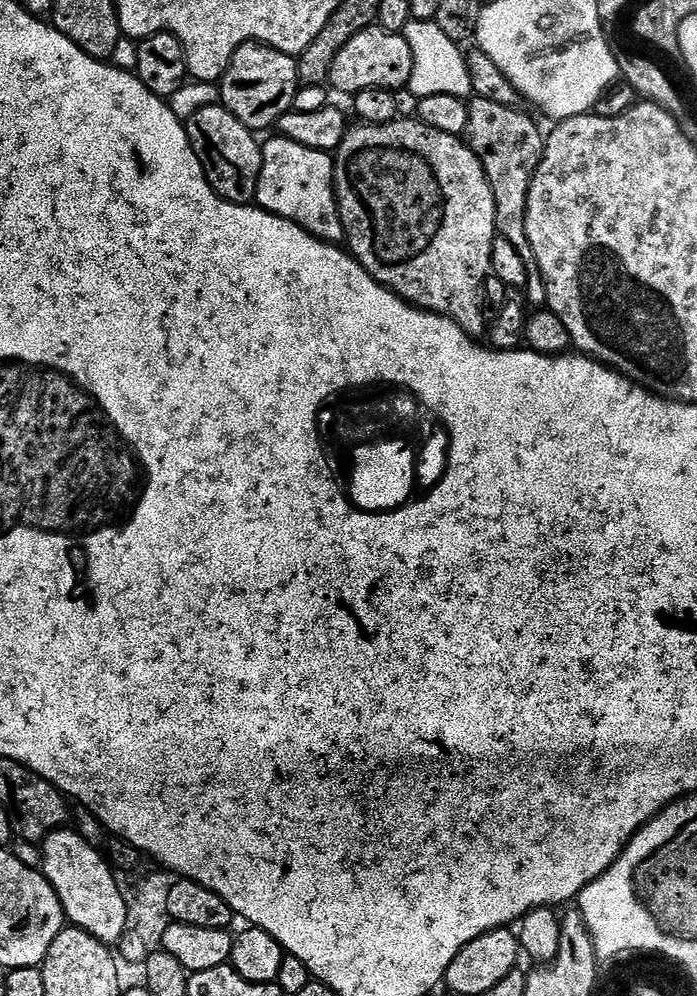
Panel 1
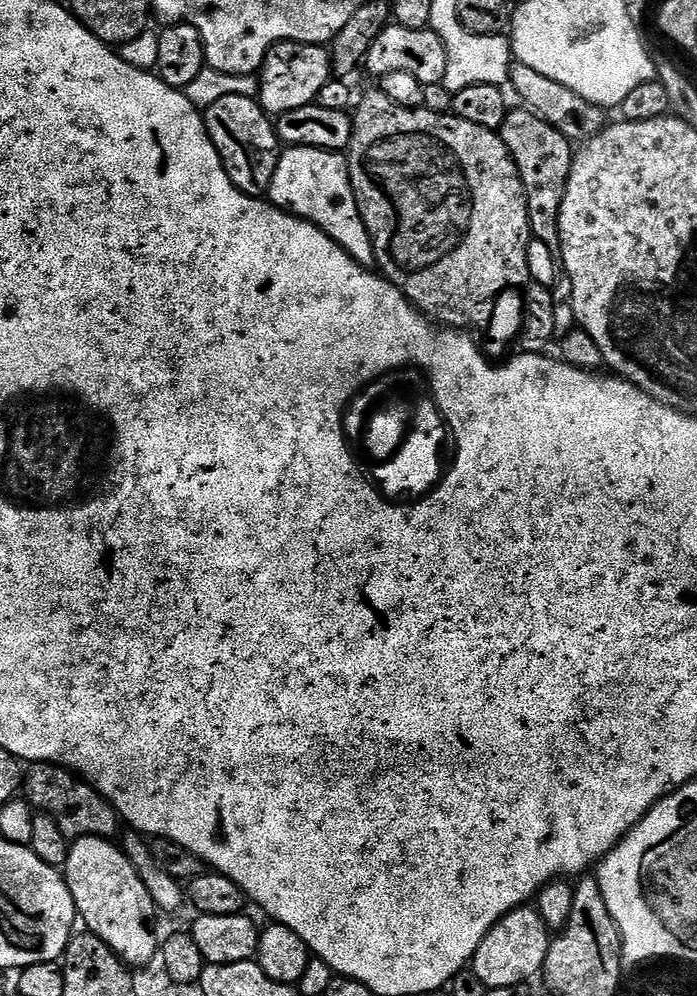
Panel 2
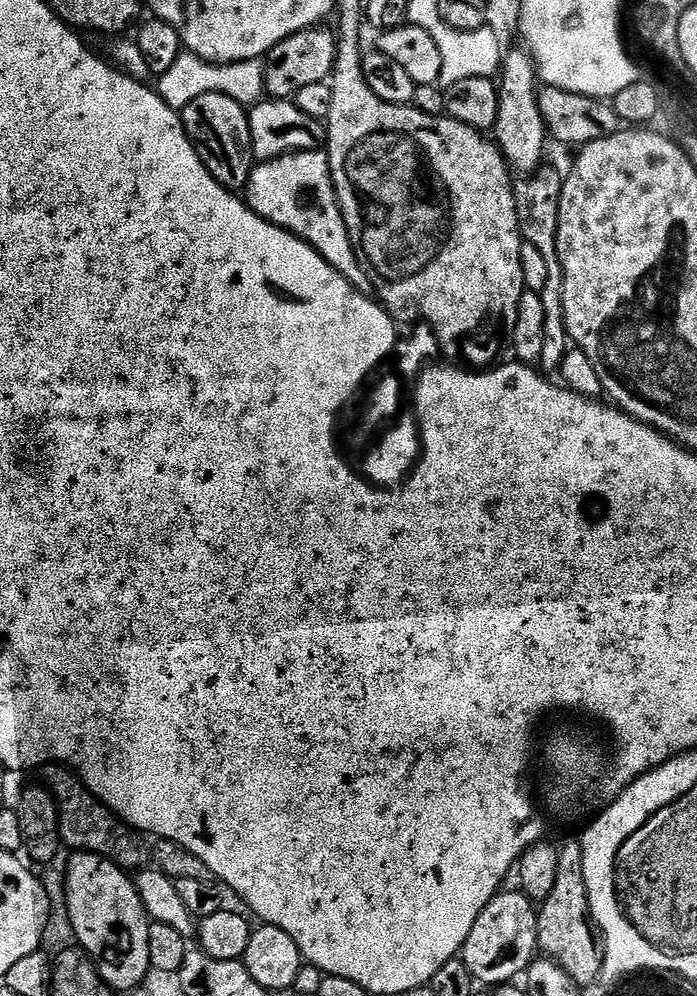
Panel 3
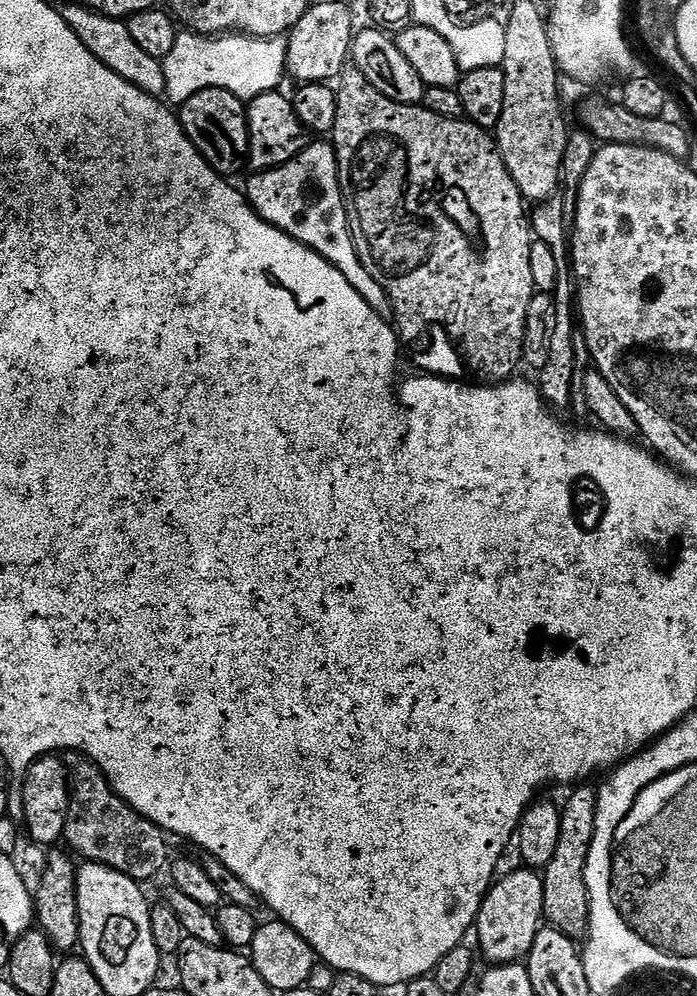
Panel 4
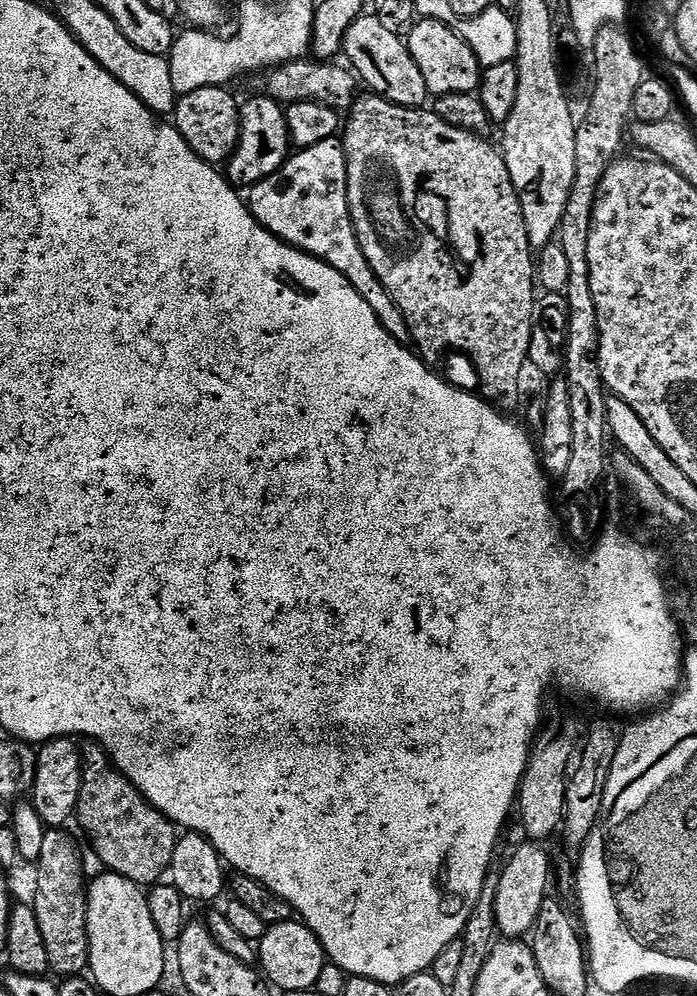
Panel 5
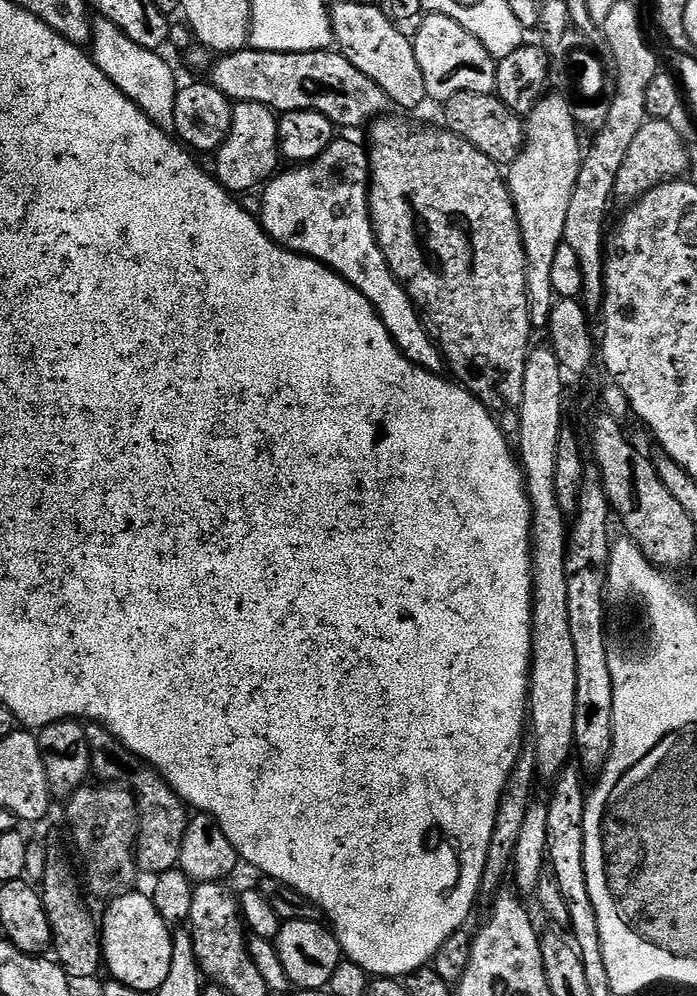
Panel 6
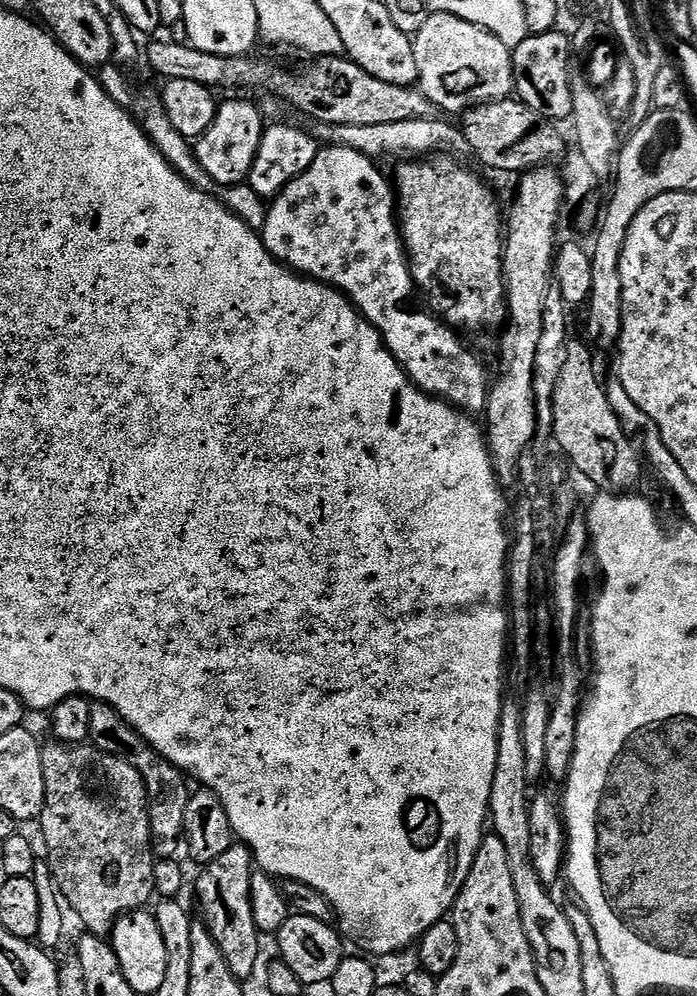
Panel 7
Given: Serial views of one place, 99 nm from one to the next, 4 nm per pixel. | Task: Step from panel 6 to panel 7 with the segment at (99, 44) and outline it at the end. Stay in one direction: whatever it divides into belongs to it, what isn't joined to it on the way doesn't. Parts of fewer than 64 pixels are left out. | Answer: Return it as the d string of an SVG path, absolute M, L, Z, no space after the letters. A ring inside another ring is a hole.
M105 66L99 69L98 79L100 85L104 87L110 99L115 100L117 104L121 104L123 108L127 108L132 113L133 120L148 135L148 139L160 151L162 158L166 158L166 162L170 162L170 166L174 170L178 170L178 174L182 174L182 178L186 178L186 182L196 185L204 192L209 192L211 196L221 200L232 213L241 216L251 228L263 229L268 217L265 197L259 196L247 182L242 184L219 184L214 182L214 178L210 178L210 174L202 168L202 163L196 157L193 141L187 140L182 134L178 134L178 130L172 128L170 114L166 114L163 99L157 93L155 96L152 92L139 92L136 89L135 82L122 69L116 67Z

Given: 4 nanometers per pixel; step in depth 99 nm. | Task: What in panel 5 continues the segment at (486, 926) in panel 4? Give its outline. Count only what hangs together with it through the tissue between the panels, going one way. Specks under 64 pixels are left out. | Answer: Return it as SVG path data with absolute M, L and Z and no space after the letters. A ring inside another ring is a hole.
M524 842L524 845L508 860L505 868L499 869L498 898L496 899L496 927L504 938L524 938L536 927L536 919L542 910L542 904L550 896L548 879L552 876L552 864L548 861L548 852L540 842Z

